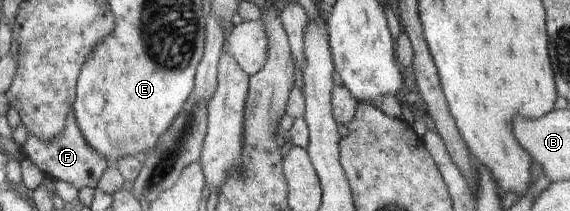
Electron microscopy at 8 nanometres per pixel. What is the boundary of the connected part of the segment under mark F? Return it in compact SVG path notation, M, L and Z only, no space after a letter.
M73 108L68 111L64 130L58 137L44 143L39 138L28 134L27 141L20 146L20 149L46 176L67 182L78 192L85 186L96 189L102 174L111 165L100 153L92 150L92 147L84 140Z

